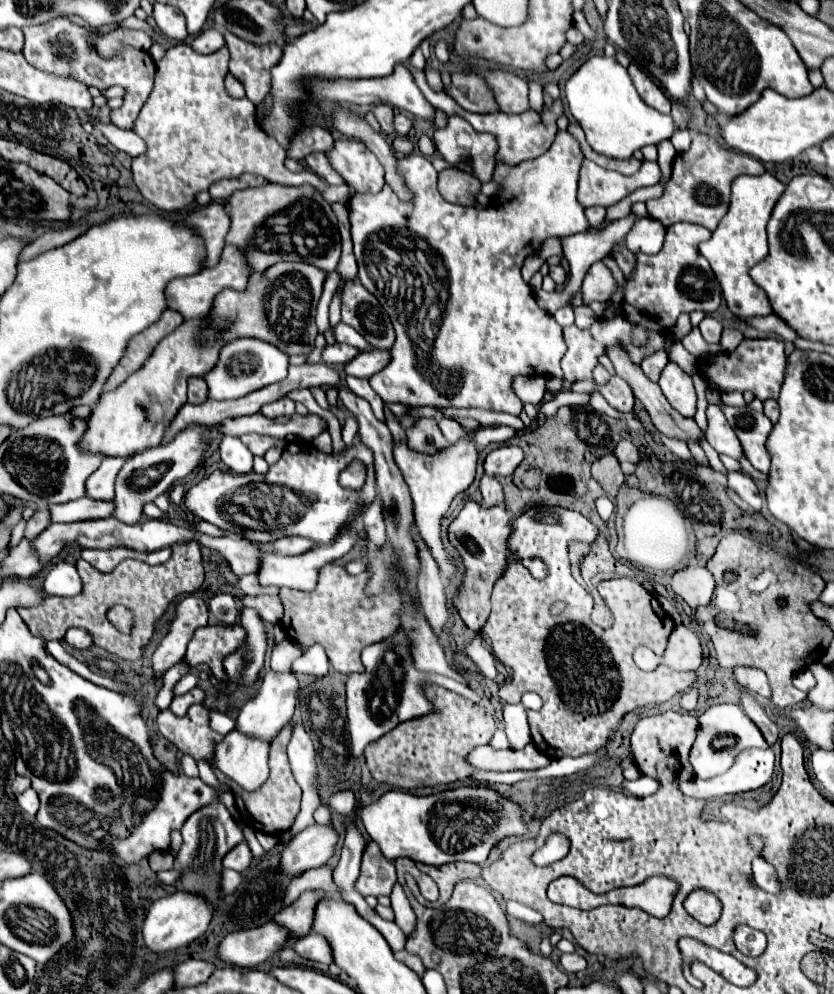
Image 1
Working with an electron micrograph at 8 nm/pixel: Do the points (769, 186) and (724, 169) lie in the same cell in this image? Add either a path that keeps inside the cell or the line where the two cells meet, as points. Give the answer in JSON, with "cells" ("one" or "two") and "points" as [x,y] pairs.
{"cells":"two","points":[[712,232],[719,226],[720,220],[728,211],[732,180],[741,175],[762,175],[765,171]]}

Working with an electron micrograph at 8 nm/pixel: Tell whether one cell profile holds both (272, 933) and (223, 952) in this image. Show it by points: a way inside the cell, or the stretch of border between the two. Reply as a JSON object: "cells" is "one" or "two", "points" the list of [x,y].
{"cells":"one","points":[[248,953]]}

